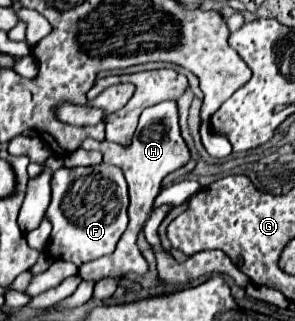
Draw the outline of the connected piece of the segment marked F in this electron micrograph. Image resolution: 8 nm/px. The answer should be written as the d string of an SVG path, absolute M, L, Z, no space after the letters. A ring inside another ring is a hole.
M113 164L61 168L53 172L51 206L47 208L47 218L53 224L49 254L69 260L75 266L111 254L127 228L127 206L127 182L123 172Z

